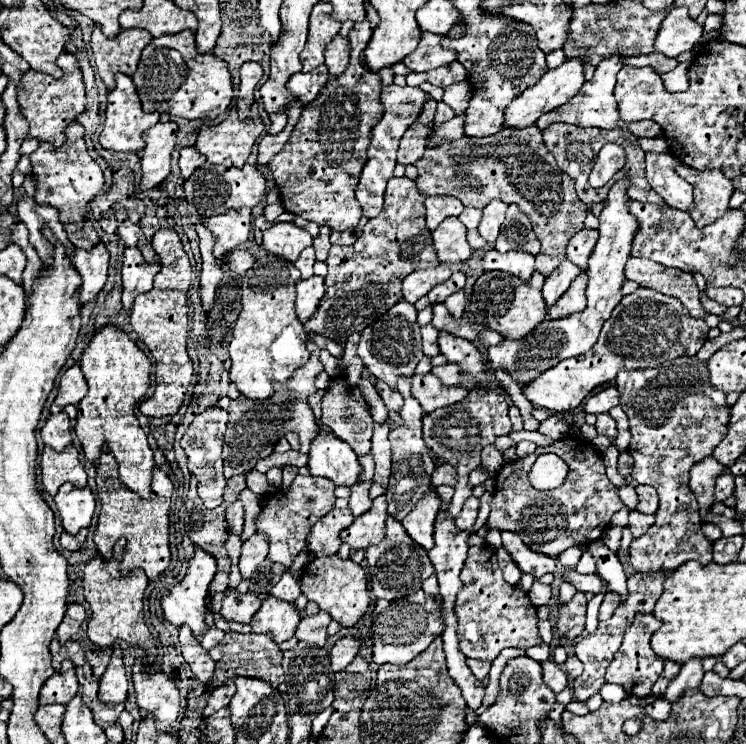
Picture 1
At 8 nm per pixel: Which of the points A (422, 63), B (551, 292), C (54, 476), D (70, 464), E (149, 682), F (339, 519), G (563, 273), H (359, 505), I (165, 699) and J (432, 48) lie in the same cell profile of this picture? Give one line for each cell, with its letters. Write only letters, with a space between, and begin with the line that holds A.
A J
B G
C D
E I
F
H

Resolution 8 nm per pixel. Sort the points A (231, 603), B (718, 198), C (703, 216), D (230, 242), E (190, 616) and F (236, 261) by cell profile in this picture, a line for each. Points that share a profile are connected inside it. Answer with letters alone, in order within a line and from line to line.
A
B C
D
E
F

